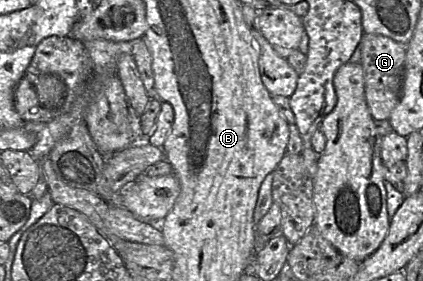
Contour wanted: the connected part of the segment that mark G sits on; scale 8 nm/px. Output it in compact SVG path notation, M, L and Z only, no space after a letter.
M364 33L360 42L365 99L374 120L387 120L398 104L404 82L407 45L380 34Z

